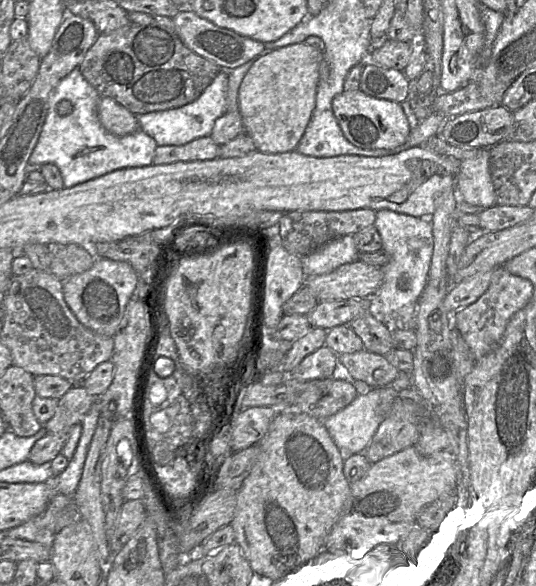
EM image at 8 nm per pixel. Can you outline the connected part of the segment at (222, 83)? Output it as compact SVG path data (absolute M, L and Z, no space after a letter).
M221 70L203 93L187 105L136 115L140 129L152 137L157 146L185 145L197 138L209 136L215 121L227 112L228 77L228 71Z

